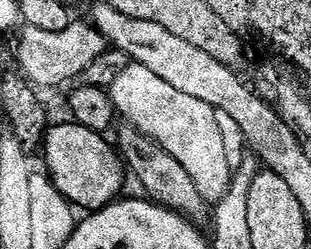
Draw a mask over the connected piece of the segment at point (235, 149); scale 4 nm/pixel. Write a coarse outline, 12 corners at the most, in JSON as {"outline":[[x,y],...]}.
{"outline":[[131,62],[113,108],[215,205],[246,161],[230,113]]}

